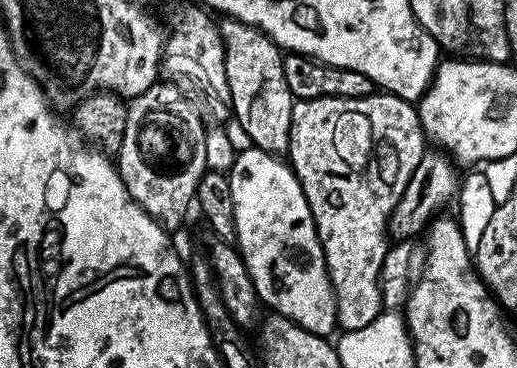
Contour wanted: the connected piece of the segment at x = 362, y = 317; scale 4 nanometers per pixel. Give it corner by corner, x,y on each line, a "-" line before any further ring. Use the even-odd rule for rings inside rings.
326,96
296,100
293,106
286,155
295,177
301,182
309,210
313,214
315,229
325,254
327,273
335,291
335,323
343,332
369,326
369,322
373,322
373,318
384,311
379,275
381,262
385,262
389,247
387,220
393,214
393,206
397,206
401,194
405,194
405,186
409,186
409,178
413,170
417,170
417,162
421,162
424,151
425,137
423,127
419,124
416,105
400,96

